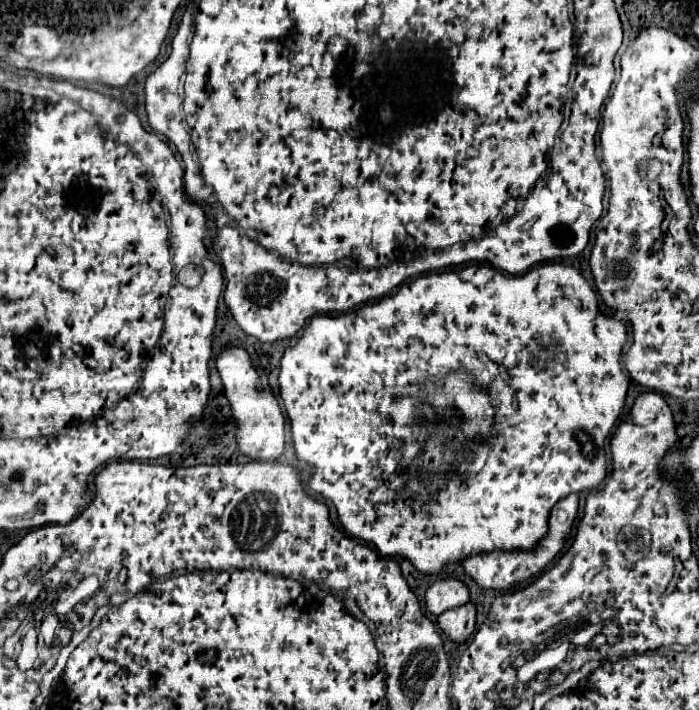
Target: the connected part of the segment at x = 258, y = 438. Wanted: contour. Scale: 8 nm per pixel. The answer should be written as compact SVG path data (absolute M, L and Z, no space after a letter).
M225 349L217 357L217 371L225 385L225 397L231 405L231 415L235 421L235 439L239 453L255 461L277 461L283 453L285 437L285 417L275 401L267 373L257 369L245 349Z

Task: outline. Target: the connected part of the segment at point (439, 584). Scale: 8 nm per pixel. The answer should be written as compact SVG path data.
M441 579L435 581L425 593L425 611L431 615L441 615L447 609L461 607L469 601L469 589L457 579Z

